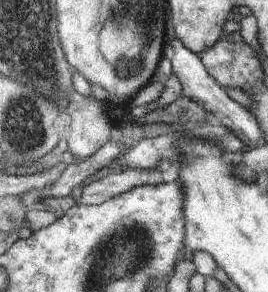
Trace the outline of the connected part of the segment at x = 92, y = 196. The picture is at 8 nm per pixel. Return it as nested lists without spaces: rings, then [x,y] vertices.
[[[112,169],[106,178],[90,182],[84,187],[81,196],[75,200],[79,205],[100,205],[113,197],[122,195],[133,187],[141,185],[158,185],[163,182],[163,174],[157,169],[140,171],[129,169],[126,171]]]

